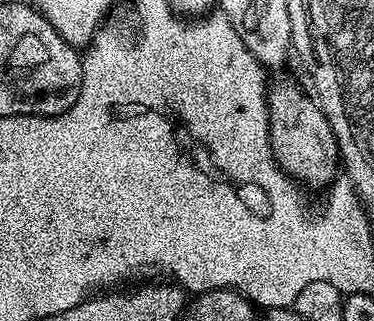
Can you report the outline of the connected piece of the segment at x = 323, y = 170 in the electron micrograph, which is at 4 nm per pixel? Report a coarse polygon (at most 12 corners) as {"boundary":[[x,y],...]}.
{"boundary":[[268,90],[269,143],[308,188],[336,180],[340,153],[316,100]]}

